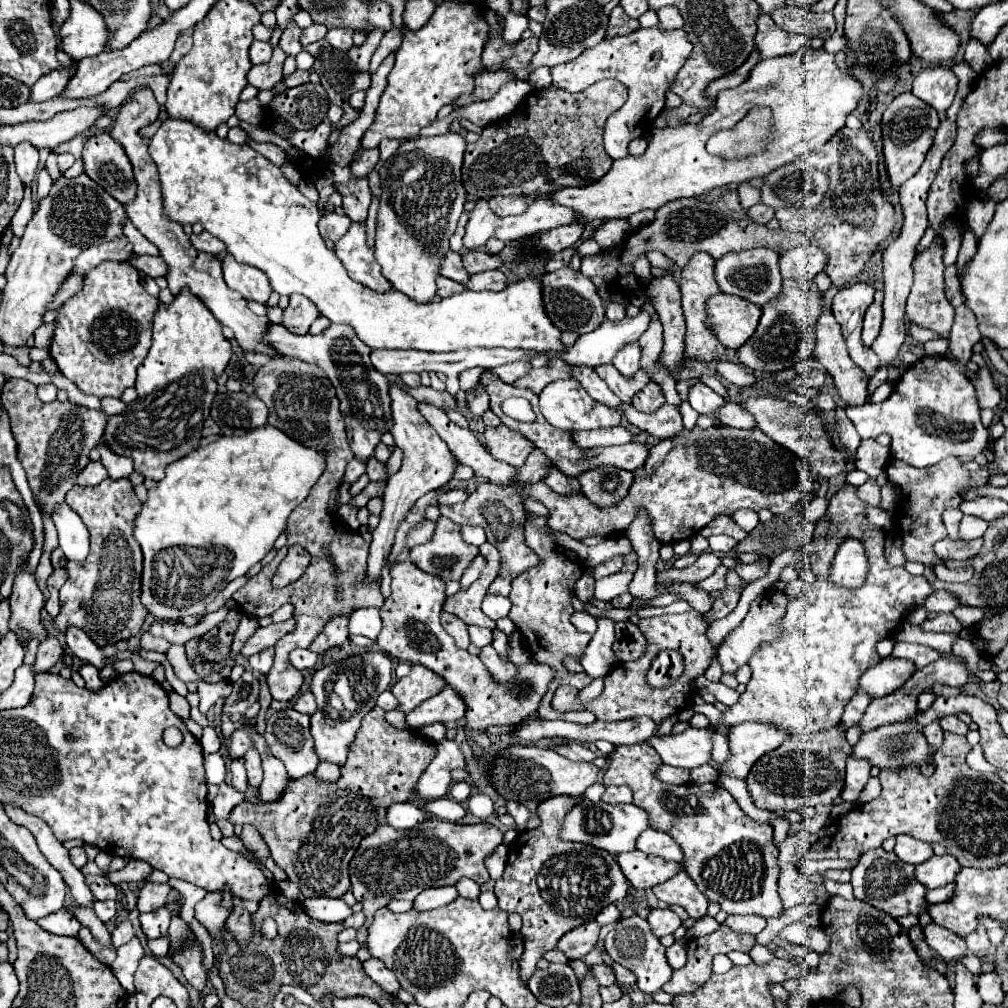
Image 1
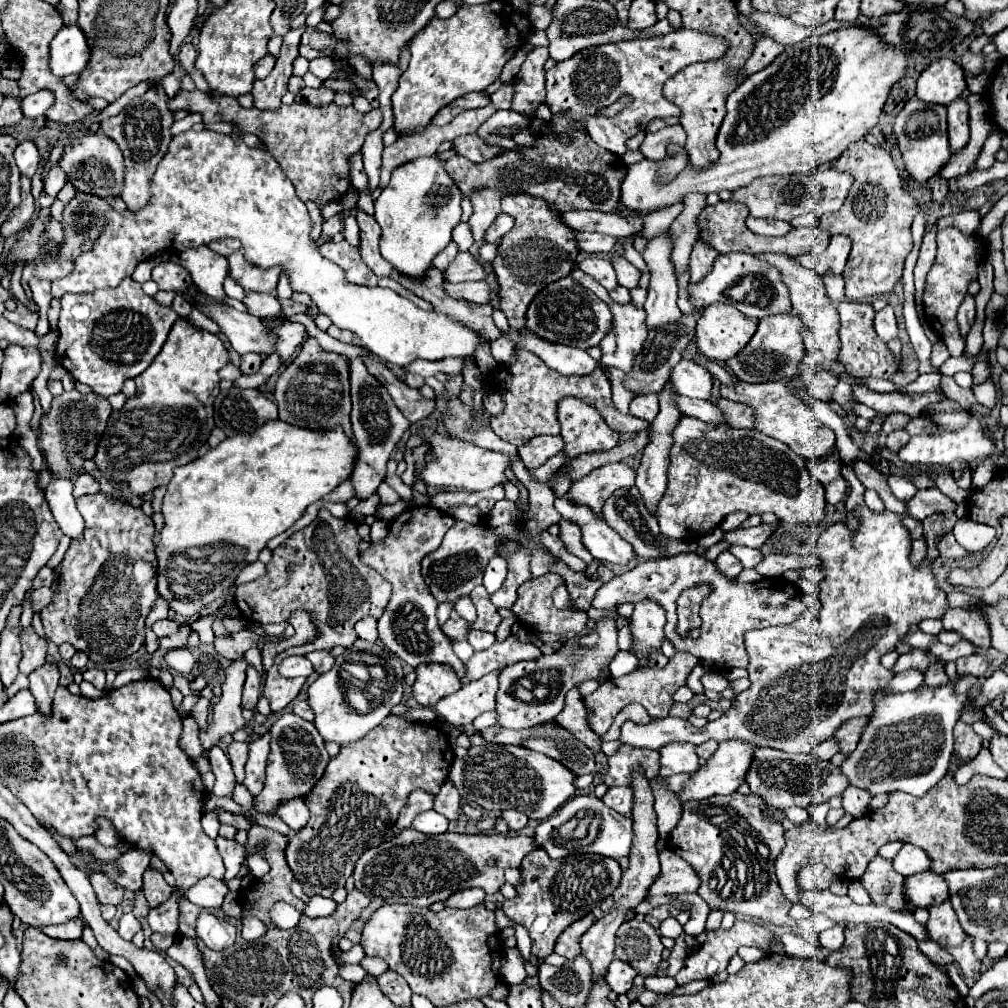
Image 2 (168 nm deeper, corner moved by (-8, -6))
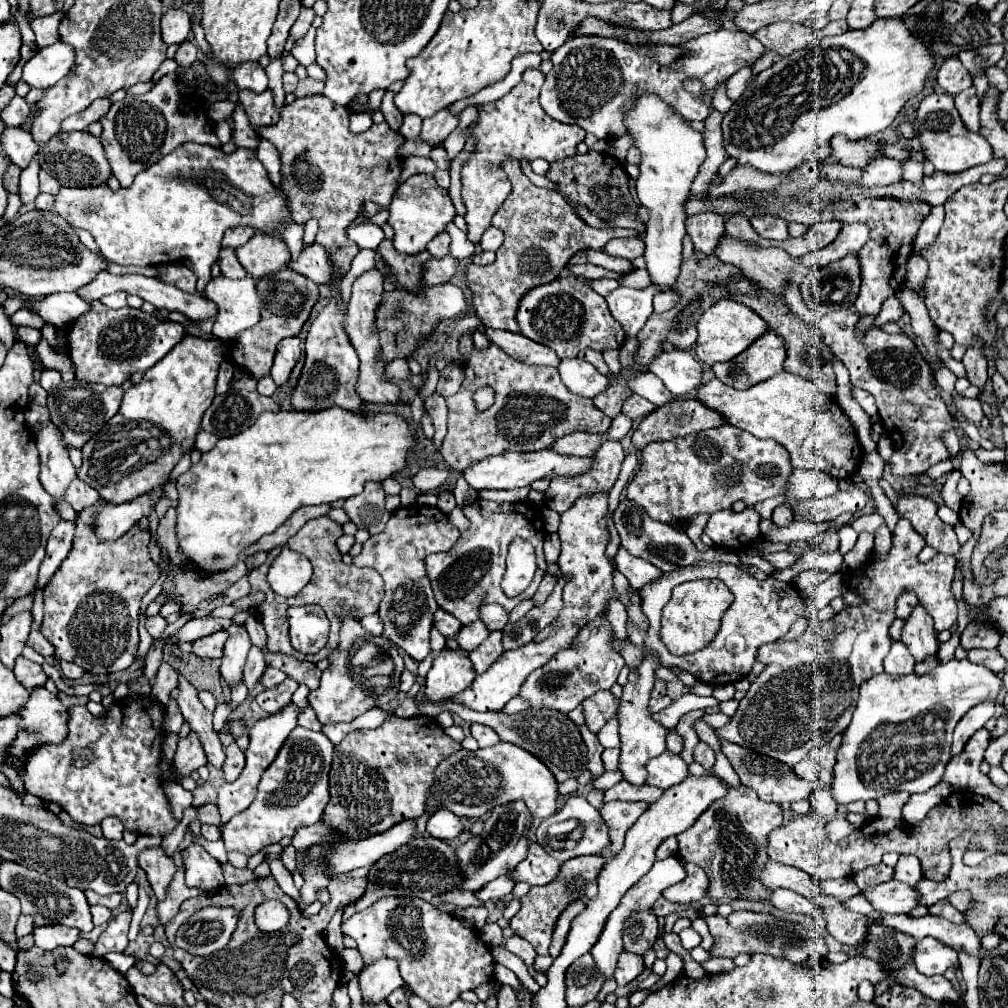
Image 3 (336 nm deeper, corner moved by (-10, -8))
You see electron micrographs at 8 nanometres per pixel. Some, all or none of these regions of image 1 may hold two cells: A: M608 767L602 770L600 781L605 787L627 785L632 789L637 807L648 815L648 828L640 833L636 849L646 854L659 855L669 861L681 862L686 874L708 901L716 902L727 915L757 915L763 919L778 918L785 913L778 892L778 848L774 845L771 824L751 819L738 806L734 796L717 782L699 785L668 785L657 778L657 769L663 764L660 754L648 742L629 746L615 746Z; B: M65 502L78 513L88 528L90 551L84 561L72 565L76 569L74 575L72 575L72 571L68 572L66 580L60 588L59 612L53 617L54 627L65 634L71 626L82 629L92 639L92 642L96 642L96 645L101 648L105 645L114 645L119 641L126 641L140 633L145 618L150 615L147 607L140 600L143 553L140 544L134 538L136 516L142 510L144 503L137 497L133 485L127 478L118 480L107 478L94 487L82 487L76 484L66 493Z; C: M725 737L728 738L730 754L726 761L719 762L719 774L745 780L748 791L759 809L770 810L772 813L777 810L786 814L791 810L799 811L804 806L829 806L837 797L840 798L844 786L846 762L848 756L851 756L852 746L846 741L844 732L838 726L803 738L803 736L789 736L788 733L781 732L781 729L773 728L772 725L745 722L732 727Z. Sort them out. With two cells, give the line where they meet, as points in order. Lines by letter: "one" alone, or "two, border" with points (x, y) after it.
A: two, border (649, 826), (665, 832), (679, 846), (682, 862)
B: one
C: two, border (789, 736), (778, 746), (766, 752), (749, 769), (745, 780)

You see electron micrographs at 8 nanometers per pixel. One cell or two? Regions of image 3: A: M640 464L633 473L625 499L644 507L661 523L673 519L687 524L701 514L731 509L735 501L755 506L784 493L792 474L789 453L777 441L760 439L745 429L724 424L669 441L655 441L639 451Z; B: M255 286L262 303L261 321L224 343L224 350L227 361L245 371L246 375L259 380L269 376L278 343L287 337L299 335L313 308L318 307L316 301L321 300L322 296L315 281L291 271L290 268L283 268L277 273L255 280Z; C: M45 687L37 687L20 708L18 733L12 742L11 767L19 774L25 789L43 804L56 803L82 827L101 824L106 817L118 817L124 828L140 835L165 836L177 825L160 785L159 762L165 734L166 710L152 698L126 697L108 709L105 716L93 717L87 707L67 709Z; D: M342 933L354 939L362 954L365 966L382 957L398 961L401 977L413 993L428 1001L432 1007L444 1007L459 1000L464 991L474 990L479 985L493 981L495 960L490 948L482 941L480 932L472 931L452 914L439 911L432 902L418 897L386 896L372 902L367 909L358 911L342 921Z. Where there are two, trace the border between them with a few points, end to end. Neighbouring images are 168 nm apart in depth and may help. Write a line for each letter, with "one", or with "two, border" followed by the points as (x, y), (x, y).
A: one
B: one
C: two, border (68, 709), (66, 736), (58, 743), (42, 744), (34, 748), (26, 756), (21, 774)
D: one

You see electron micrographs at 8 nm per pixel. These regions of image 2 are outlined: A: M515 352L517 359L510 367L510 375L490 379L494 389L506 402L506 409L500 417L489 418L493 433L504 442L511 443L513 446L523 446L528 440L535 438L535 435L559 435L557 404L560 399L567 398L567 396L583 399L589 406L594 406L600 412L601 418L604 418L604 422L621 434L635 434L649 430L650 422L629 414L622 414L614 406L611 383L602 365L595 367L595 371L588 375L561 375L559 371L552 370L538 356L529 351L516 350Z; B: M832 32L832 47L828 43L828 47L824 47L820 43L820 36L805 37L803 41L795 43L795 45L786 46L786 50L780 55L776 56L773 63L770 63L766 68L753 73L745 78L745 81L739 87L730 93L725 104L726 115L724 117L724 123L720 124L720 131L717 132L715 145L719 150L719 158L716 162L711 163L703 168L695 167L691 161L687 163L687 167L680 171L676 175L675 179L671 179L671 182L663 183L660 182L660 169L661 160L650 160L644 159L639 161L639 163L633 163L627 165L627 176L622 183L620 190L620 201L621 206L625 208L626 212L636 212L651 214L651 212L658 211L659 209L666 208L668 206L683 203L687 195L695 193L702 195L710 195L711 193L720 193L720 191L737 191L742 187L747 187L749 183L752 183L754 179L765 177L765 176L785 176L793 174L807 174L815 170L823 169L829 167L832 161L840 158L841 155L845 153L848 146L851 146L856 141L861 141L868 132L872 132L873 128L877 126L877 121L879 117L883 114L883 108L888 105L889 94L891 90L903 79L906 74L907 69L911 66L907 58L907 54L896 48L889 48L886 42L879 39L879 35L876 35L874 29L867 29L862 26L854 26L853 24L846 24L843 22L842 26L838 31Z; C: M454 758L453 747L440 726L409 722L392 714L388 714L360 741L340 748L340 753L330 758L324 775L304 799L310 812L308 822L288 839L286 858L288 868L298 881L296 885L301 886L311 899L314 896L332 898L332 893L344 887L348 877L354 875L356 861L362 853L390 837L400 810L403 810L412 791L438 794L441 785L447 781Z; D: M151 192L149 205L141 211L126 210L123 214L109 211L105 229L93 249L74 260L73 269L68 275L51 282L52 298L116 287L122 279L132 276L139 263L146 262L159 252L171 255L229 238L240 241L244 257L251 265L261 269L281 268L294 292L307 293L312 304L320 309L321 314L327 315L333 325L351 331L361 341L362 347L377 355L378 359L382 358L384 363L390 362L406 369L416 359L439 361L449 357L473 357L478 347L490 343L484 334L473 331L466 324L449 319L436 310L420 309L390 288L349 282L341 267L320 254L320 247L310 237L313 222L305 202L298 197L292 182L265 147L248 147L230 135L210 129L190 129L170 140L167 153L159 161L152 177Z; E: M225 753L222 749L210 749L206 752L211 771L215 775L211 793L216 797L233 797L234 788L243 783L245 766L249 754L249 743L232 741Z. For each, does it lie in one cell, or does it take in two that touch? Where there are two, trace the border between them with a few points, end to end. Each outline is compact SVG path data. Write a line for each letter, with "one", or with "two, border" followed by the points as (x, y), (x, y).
A: one
B: one
C: one
D: one
E: two, border (228, 754), (232, 769), (237, 783)

